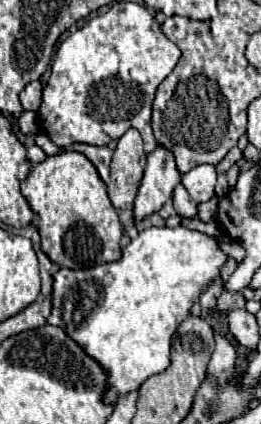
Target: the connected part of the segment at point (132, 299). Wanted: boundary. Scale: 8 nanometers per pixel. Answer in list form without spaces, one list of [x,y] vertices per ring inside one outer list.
[[[150,227],[150,229],[144,229],[138,233],[136,239],[132,239],[124,249],[122,249],[122,259],[120,261],[114,261],[114,263],[102,263],[102,265],[96,265],[96,267],[90,267],[90,269],[80,269],[80,271],[72,271],[72,269],[58,269],[54,273],[54,281],[52,281],[52,313],[48,317],[48,323],[50,325],[58,325],[62,327],[90,357],[94,357],[106,371],[108,371],[108,393],[106,393],[106,401],[108,403],[114,403],[120,395],[128,393],[128,391],[134,391],[138,389],[148,377],[164,371],[168,365],[170,365],[170,343],[172,343],[172,337],[178,329],[178,325],[190,315],[190,307],[200,299],[200,295],[212,285],[214,279],[220,277],[220,267],[228,261],[228,255],[220,249],[220,243],[216,237],[210,237],[206,233],[200,233],[200,231],[192,231],[192,229],[186,229],[186,227]]]

